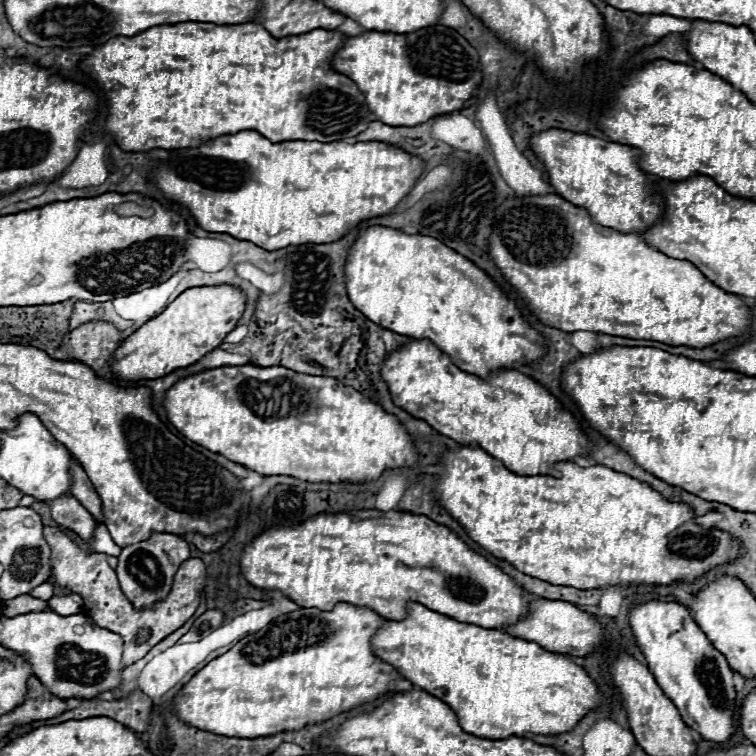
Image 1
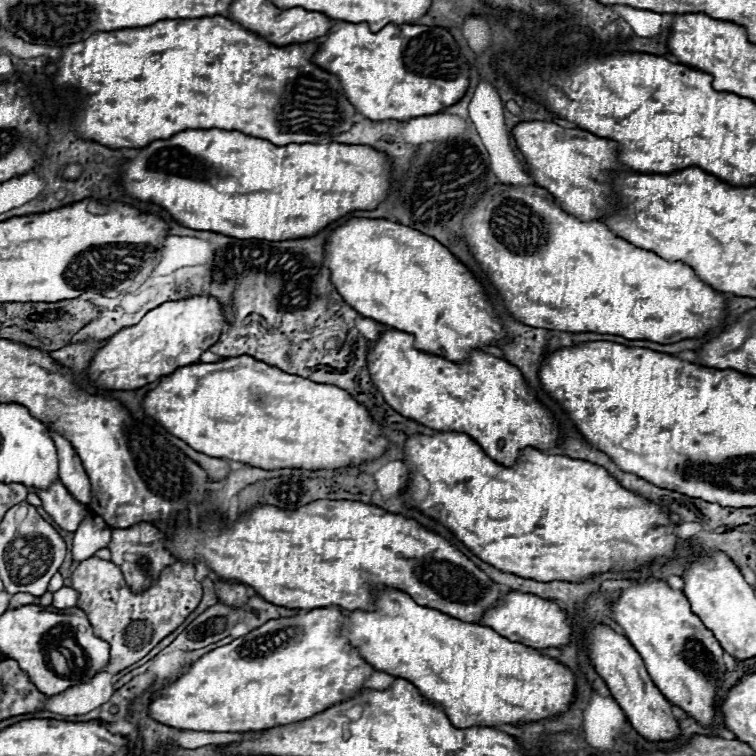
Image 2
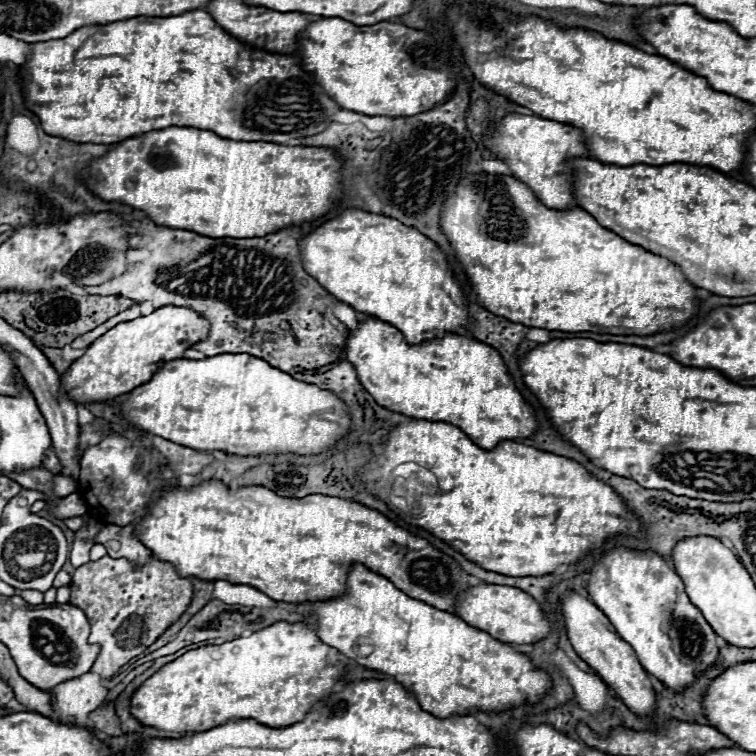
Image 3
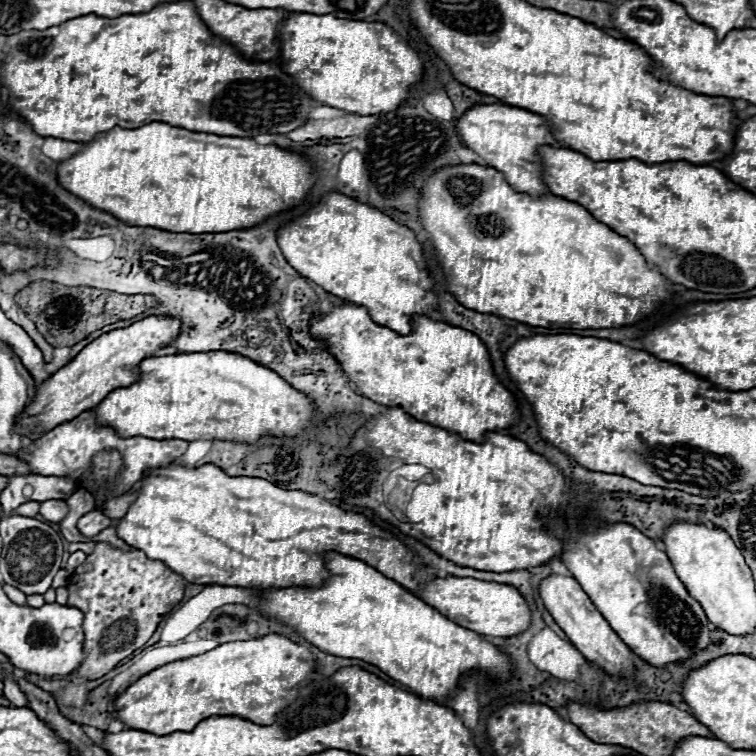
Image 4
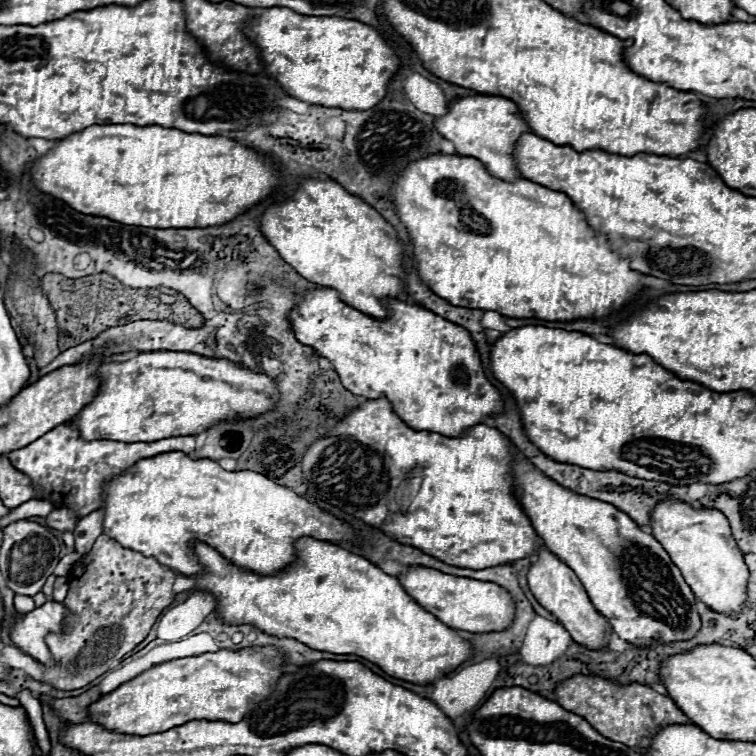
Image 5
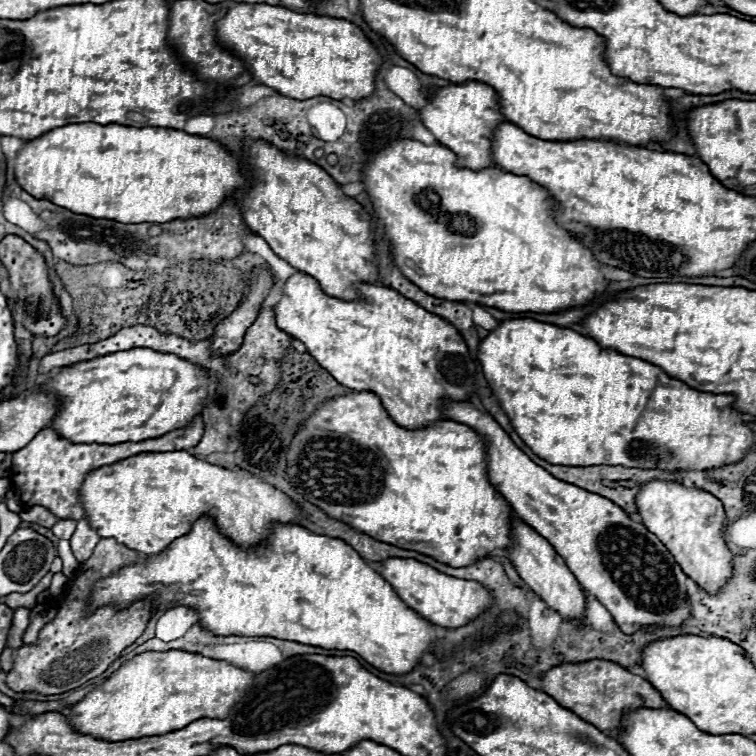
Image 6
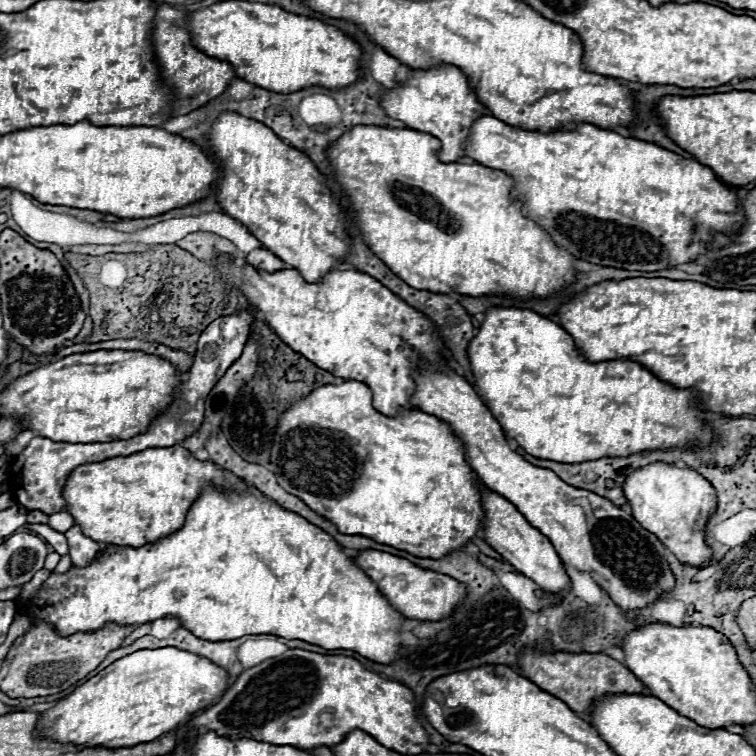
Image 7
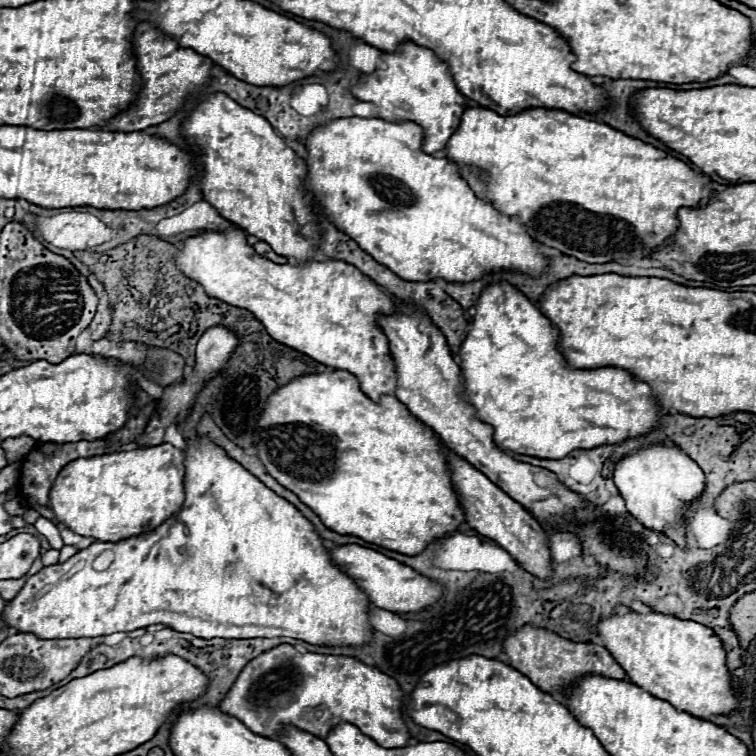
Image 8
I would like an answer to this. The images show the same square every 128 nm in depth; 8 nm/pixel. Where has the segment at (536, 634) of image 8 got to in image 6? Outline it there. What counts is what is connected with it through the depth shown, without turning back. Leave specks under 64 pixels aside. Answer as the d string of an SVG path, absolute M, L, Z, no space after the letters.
M588 660L584 664L560 664L542 674L542 690L550 694L558 704L578 714L582 720L594 724L600 730L616 732L624 712L634 708L668 708L660 692L650 686L644 678L628 672L616 662Z

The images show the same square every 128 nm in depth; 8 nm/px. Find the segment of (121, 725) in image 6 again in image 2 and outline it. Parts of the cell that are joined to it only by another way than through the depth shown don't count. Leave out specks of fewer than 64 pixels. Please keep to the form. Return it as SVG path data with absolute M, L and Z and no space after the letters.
M316 608L308 614L268 620L264 626L254 628L246 636L206 652L196 662L192 662L180 678L156 690L148 706L148 716L172 728L250 732L306 720L338 702L356 696L366 688L364 682L370 678L374 668L358 656L356 648L350 648L346 640L338 636L342 624L346 622L346 614L348 612L340 608Z

